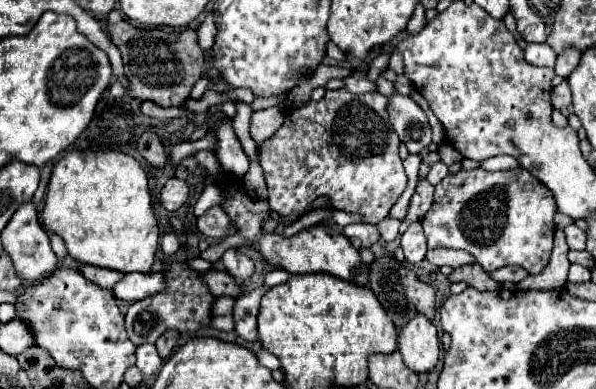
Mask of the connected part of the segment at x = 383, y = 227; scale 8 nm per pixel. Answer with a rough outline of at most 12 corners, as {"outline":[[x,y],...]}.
{"outline":[[391,217],[379,223],[381,239],[393,241],[399,237],[399,219]]}

